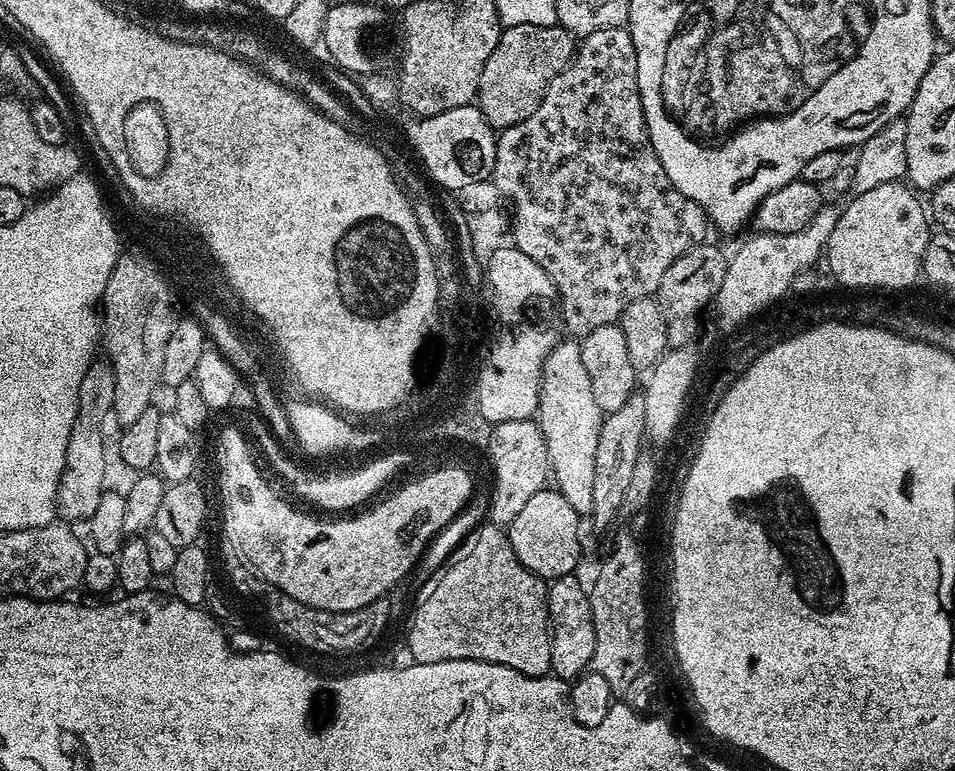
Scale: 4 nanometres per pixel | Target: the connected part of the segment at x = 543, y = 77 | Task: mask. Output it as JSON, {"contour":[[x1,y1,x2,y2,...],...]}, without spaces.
{"contour":[[552,22,505,27,498,38,498,46,494,46,494,54,490,54,490,58,486,58,486,66,482,66,482,78,478,82,475,98,475,103,491,128,503,130,530,118,530,114,538,110,546,94,546,86,550,86,552,79,572,63,577,47,572,33]]}

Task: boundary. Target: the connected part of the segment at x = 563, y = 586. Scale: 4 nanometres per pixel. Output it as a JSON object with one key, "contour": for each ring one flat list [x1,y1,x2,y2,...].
{"contour":[[579,575,560,576,547,585,548,623,552,645,550,646,551,675,559,680,572,682,591,665,595,648,595,628,591,616,589,593,580,585]]}

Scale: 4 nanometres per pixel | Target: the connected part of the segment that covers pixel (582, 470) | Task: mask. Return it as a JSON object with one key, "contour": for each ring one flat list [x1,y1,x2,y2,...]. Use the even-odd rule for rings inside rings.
{"contour":[[564,338,561,344,553,343,544,357,544,365,540,367,538,423,546,438,548,466,554,487,581,514,592,511,594,458,597,457,599,432,605,417,594,399,590,374,586,374,586,362,582,360,579,343,572,338]]}

